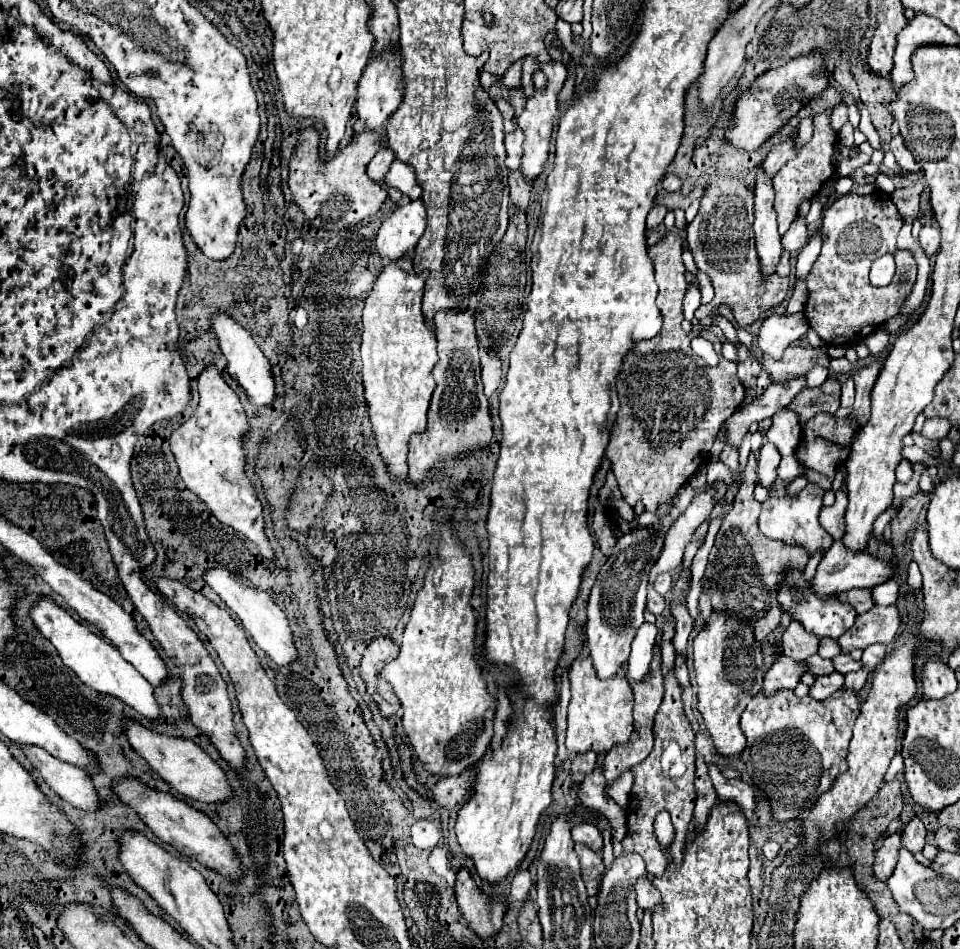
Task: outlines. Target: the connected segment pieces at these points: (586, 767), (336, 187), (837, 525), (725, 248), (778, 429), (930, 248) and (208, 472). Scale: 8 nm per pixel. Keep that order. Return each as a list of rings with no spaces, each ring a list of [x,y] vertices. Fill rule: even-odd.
[[[590,749],[590,751],[586,751],[586,753],[578,753],[578,755],[572,759],[572,769],[570,769],[570,773],[580,771],[580,773],[588,775],[588,773],[592,773],[594,765],[596,765],[596,753]]]
[[[306,129],[302,133],[290,159],[288,185],[290,185],[294,201],[312,221],[312,225],[316,225],[318,229],[326,229],[326,231],[338,231],[338,229],[344,229],[346,225],[360,223],[362,219],[378,212],[388,197],[388,193],[382,185],[378,185],[366,175],[366,167],[372,161],[372,157],[378,153],[380,145],[382,145],[382,133],[362,131],[330,161],[322,161],[320,159],[320,133],[316,129]]]
[[[836,491],[836,503],[832,507],[822,507],[820,523],[834,539],[840,539],[840,533],[844,533],[846,505],[848,505],[846,491]]]
[[[714,179],[700,199],[696,219],[688,225],[688,247],[694,253],[696,267],[704,271],[714,285],[714,299],[696,311],[702,319],[712,313],[720,303],[728,303],[734,311],[734,319],[740,327],[750,327],[762,313],[778,306],[788,293],[790,279],[782,279],[778,273],[762,277],[760,259],[754,247],[754,191],[742,179]]]
[[[780,409],[774,417],[772,417],[772,427],[766,431],[768,441],[772,441],[780,455],[794,455],[800,437],[802,437],[802,425],[798,421],[798,415],[790,409]]]
[[[924,225],[920,229],[918,241],[926,255],[934,255],[940,249],[940,229],[936,225]]]
[[[214,365],[200,373],[198,391],[200,403],[196,413],[170,437],[170,447],[180,467],[180,477],[184,479],[186,487],[208,505],[220,523],[246,535],[258,545],[260,553],[272,561],[276,555],[264,533],[262,503],[258,501],[258,493],[246,475],[246,451],[242,443],[250,423],[244,407]]]

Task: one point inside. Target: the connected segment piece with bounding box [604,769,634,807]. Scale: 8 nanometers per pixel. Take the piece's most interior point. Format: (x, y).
(619, 791)

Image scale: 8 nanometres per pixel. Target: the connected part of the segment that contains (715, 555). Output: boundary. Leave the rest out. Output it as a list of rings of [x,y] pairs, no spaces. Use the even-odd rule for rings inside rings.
[[[750,453],[748,463],[744,467],[744,481],[736,495],[734,507],[724,517],[724,523],[710,551],[702,587],[710,595],[714,609],[726,607],[728,615],[732,615],[732,611],[740,611],[740,615],[744,615],[744,619],[748,619],[754,625],[756,641],[762,641],[770,631],[778,627],[782,619],[782,611],[776,603],[776,583],[780,583],[784,567],[804,569],[808,563],[808,555],[804,555],[800,547],[788,547],[776,543],[774,539],[768,539],[760,533],[758,529],[760,503],[754,499],[754,487],[758,483],[756,467],[758,467],[756,455]]]

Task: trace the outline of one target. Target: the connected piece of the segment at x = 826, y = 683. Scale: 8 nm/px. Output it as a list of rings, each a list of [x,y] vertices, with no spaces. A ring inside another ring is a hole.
[[[832,673],[832,675],[824,675],[816,679],[816,685],[812,687],[810,695],[814,699],[826,699],[830,697],[834,691],[838,691],[844,685],[844,675],[842,673]]]

